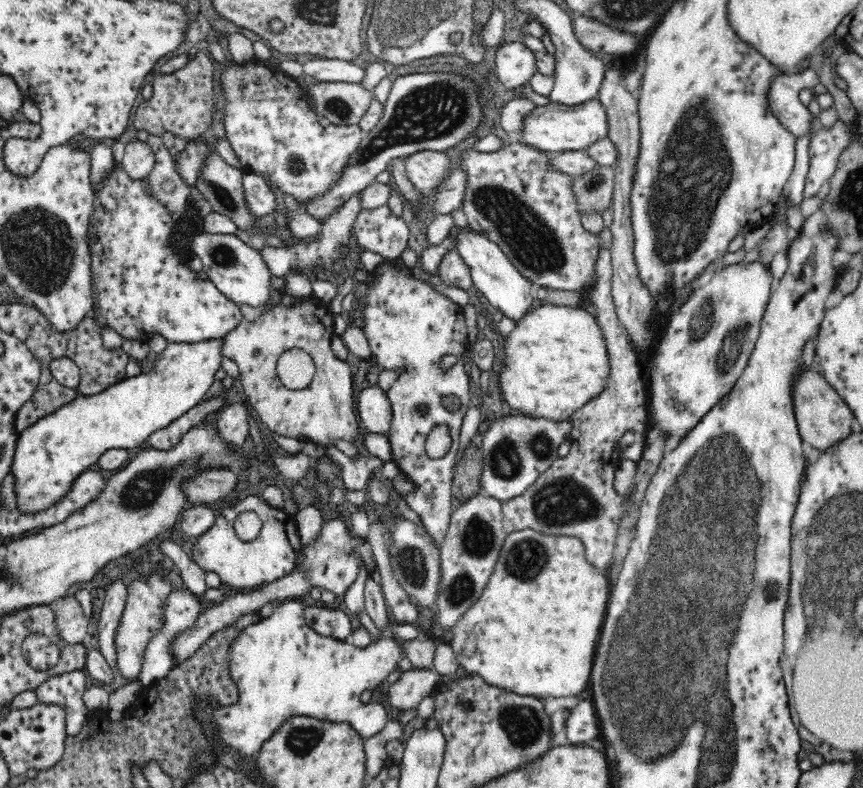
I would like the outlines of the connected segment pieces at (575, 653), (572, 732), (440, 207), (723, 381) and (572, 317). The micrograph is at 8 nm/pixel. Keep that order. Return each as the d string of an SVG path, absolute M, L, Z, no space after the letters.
M524 529L507 533L502 545L494 572L490 575L488 584L481 592L480 598L460 617L460 620L451 628L453 638L451 648L456 653L458 663L466 672L480 676L487 684L494 687L515 692L520 696L534 696L544 699L547 696L578 696L582 690L586 690L590 680L590 670L594 662L594 652L600 636L600 628L606 616L606 602L608 602L608 580L606 574L596 574L594 566L586 562L585 548L583 542L573 536L552 536L542 534L532 529Z
M580 700L574 710L570 711L570 716L566 720L566 736L572 744L582 744L588 740L594 740L600 732L598 720L596 720L596 710L592 702Z
M462 169L450 172L446 182L440 186L440 190L436 191L431 205L432 214L448 215L452 211L462 208L464 202L464 194L468 188L468 173L464 173Z
M759 259L741 265L740 262L714 270L687 302L675 311L669 325L661 332L661 343L657 348L654 370L647 380L650 428L656 427L665 438L684 438L708 412L726 396L740 378L752 354L761 331L761 320L770 298L772 275Z
M546 304L530 310L505 338L498 388L510 408L520 410L528 417L560 422L604 390L609 372L606 343L594 316L580 307Z

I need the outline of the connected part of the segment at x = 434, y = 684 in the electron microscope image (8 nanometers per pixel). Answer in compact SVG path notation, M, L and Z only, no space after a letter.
M409 670L400 674L400 680L388 690L388 708L392 712L401 712L416 708L426 696L434 694L445 682L436 671Z

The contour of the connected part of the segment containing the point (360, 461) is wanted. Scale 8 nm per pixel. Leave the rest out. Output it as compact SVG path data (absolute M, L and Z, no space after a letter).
M334 445L328 448L327 456L341 468L341 478L346 490L365 491L369 477L384 464L384 461L374 456L359 455L358 458L350 458Z

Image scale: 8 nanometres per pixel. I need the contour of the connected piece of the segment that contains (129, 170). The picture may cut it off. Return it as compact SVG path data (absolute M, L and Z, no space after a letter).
M130 141L125 144L125 155L121 160L128 177L132 180L146 179L157 168L152 147L145 141Z

